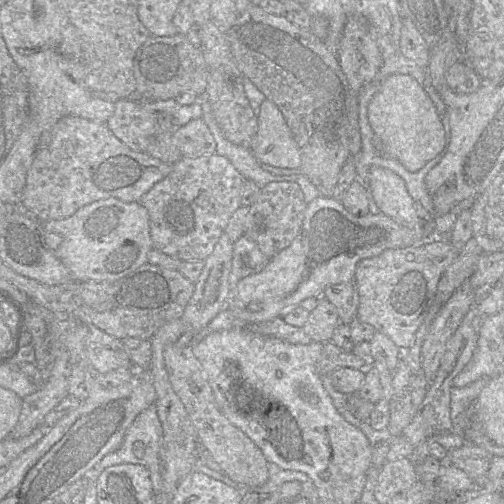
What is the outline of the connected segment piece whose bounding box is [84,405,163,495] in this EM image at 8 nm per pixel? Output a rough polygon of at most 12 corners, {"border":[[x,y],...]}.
{"border":[[155,405],[135,418],[120,447],[84,475],[124,463],[148,469],[155,495],[163,487],[162,425]]}

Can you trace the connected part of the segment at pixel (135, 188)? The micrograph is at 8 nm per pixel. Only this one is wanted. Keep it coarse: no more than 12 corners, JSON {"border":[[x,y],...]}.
{"border":[[65,116],[43,133],[22,204],[40,221],[139,202],[173,164]]}

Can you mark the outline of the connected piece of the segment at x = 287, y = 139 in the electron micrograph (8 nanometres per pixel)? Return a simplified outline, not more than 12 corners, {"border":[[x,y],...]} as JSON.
{"border":[[265,100],[249,148],[262,165],[299,169],[298,144]]}

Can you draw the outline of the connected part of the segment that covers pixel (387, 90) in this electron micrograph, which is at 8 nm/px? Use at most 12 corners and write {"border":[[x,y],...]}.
{"border":[[412,76],[368,106],[382,154],[418,172],[445,147],[442,115]]}

